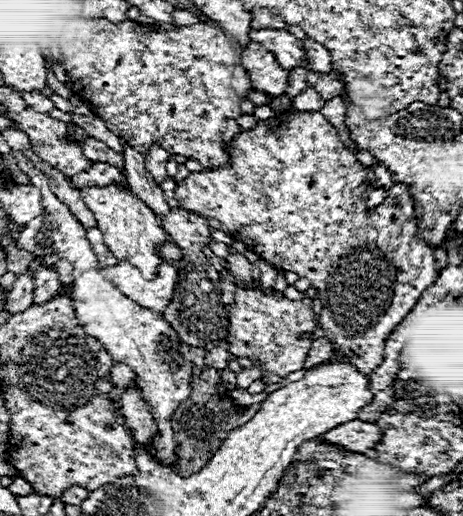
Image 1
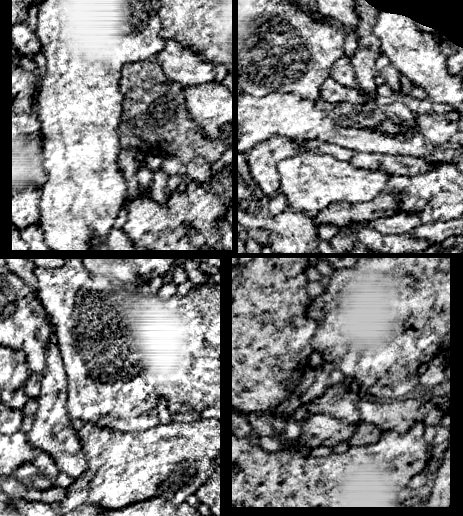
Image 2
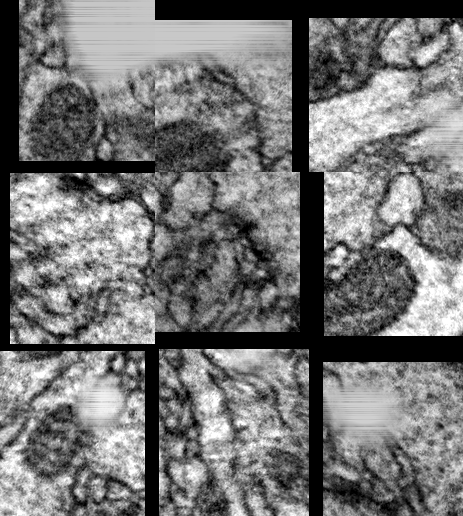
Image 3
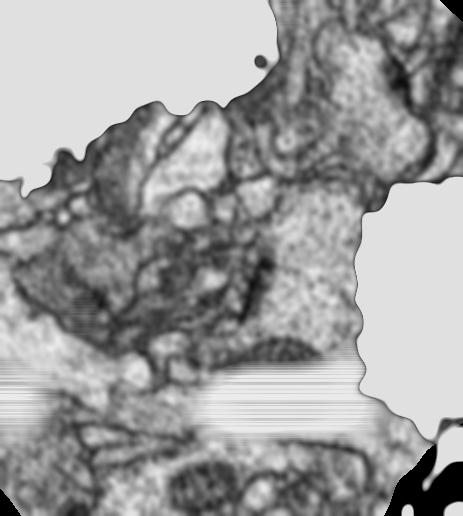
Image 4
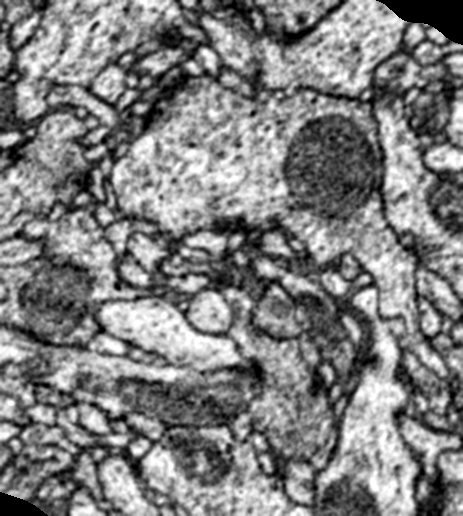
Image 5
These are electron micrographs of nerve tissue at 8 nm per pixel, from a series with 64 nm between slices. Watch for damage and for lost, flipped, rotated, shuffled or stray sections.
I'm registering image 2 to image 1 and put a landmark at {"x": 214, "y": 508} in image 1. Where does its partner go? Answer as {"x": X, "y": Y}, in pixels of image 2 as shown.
{"x": 74, "y": 65}

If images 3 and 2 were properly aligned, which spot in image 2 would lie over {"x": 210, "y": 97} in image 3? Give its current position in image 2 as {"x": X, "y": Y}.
{"x": 165, "y": 401}

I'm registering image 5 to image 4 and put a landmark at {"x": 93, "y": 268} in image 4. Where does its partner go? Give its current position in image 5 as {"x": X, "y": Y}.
{"x": 295, "y": 387}

